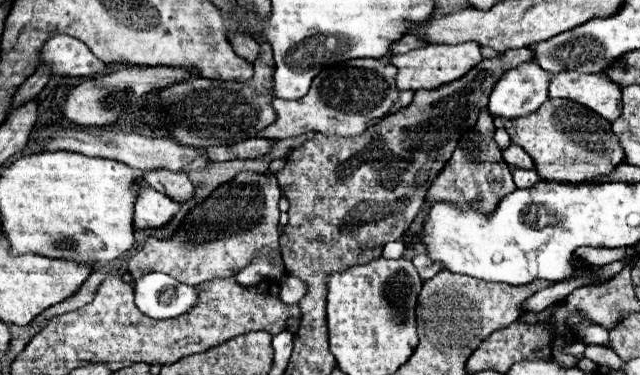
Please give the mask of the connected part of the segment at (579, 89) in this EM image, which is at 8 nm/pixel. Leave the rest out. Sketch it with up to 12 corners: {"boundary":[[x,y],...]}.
{"boundary":[[551,73],[549,97],[621,115],[621,89],[601,73]]}

